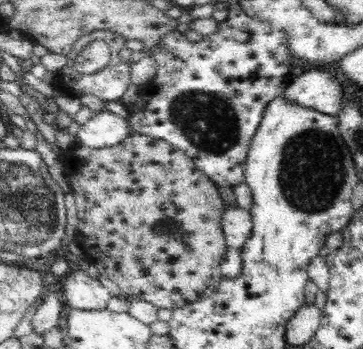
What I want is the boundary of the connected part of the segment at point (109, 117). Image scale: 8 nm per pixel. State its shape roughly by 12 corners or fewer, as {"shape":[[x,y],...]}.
{"shape":[[112,112],[92,113],[78,144],[103,149],[122,142],[131,126]]}

